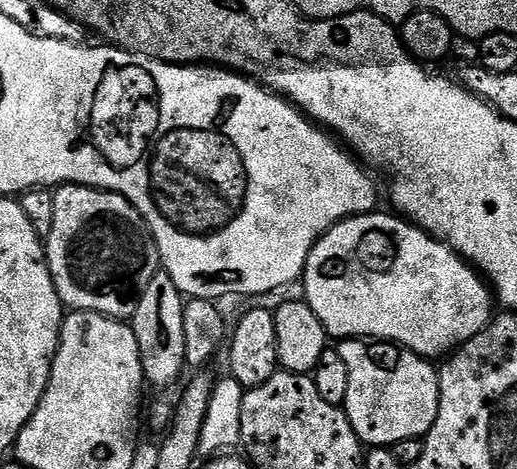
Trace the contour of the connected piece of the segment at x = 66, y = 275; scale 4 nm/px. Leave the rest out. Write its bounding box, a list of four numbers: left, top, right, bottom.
[46,186,162,320]

